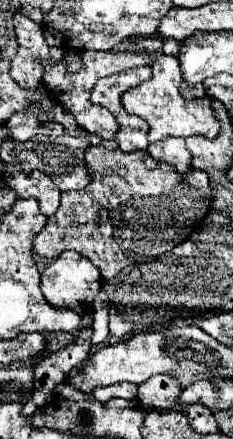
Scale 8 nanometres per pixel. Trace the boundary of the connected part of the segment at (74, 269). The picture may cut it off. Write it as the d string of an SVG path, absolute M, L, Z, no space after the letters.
M64 252L60 254L42 274L42 284L40 284L46 300L54 306L54 308L70 308L76 310L80 316L90 314L94 298L98 294L98 290L102 288L102 274L100 270L82 254L76 252Z

